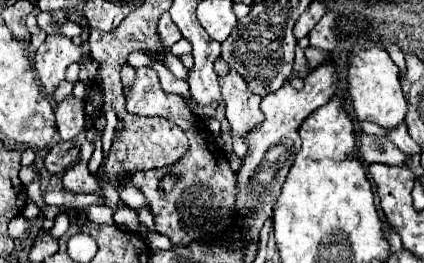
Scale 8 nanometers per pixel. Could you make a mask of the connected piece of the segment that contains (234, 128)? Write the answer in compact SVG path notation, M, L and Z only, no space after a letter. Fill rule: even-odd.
M230 70L228 76L220 78L220 90L226 104L226 120L230 122L233 153L238 158L244 158L248 152L246 136L264 122L264 114L260 110L262 98L252 94L240 74L234 70Z

